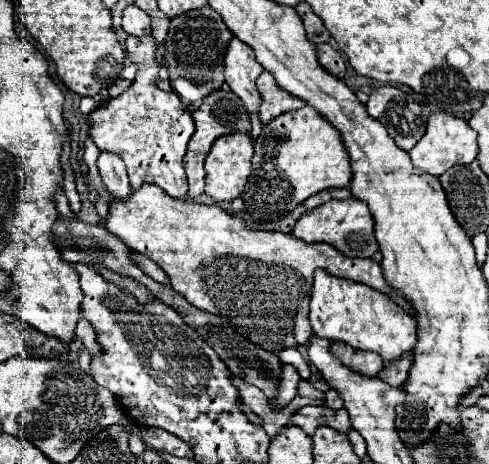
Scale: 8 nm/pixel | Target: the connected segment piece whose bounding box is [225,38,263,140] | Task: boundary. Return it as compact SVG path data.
M233 38L225 56L225 82L241 98L245 110L249 112L249 120L251 120L249 136L253 140L257 140L263 130L263 124L259 120L261 94L257 90L257 78L261 72L263 66L255 60L251 48L247 48L241 40Z

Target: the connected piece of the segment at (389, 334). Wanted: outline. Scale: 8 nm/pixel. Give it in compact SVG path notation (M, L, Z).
M323 270L314 272L311 292L311 326L319 338L351 344L355 350L375 352L385 362L401 358L417 344L417 322L387 294L345 278L335 278Z

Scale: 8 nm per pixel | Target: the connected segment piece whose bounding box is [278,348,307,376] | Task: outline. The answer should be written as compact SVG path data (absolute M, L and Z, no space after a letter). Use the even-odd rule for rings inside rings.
M297 348L282 350L278 356L283 363L291 364L297 368L297 372L299 372L301 376L307 372L307 362L305 362Z

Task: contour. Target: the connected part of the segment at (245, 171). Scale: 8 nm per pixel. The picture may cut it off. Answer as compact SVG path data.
M235 132L235 134L219 136L205 158L205 172L207 172L205 194L217 202L235 200L243 192L247 178L251 174L251 156L253 156L253 140L247 134Z

